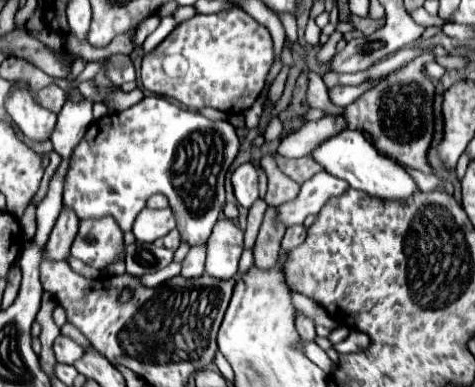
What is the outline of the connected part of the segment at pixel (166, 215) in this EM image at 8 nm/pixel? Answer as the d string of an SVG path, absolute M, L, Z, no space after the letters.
M170 207L166 209L142 209L136 217L134 223L134 235L138 241L156 241L160 237L164 237L166 233L170 233L176 227L174 221L174 213Z

